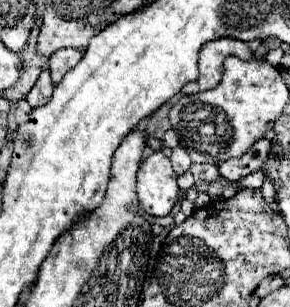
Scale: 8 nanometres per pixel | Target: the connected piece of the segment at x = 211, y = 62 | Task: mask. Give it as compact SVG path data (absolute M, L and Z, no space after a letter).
M216 38L212 42L206 42L200 50L200 76L198 76L198 80L186 84L182 88L182 94L196 94L196 92L214 88L216 82L222 78L222 62L228 54L234 54L242 60L252 58L252 50L250 50L248 42L244 42L244 40Z

